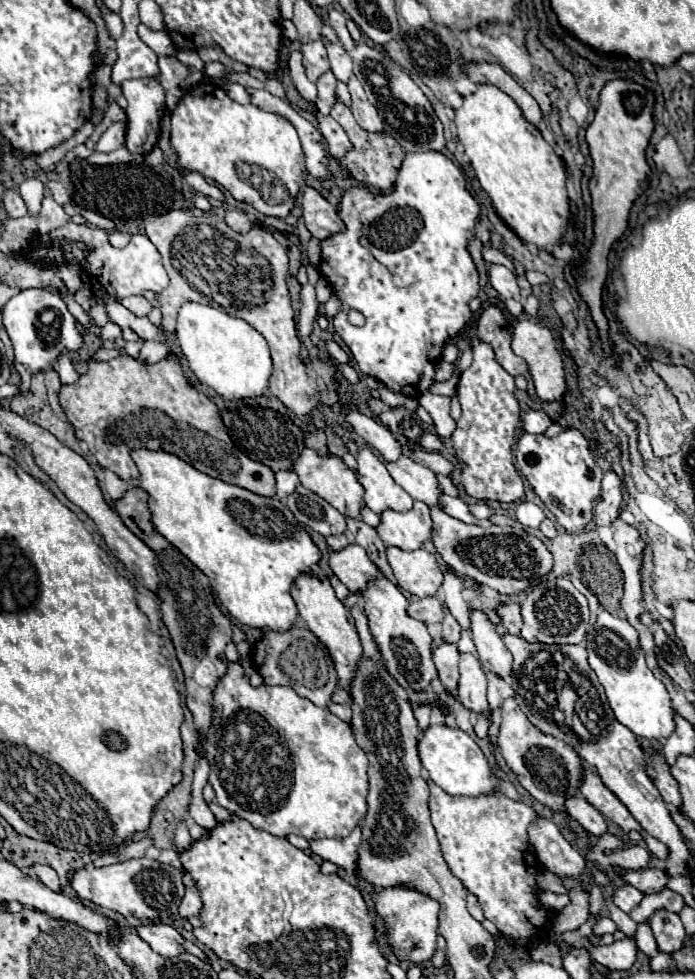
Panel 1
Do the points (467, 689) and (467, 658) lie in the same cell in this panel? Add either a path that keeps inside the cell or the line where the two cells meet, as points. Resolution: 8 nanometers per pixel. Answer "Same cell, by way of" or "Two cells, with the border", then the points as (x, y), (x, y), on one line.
Same cell, by way of (470, 674)

